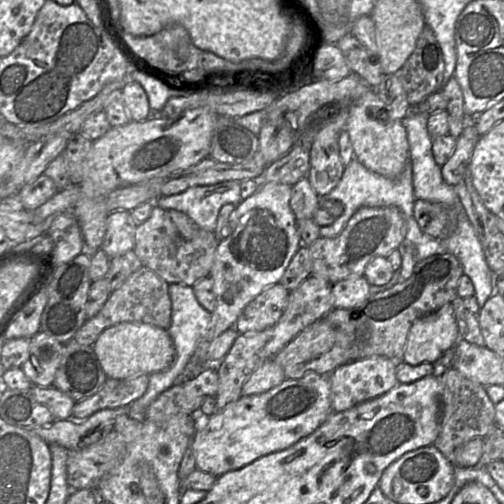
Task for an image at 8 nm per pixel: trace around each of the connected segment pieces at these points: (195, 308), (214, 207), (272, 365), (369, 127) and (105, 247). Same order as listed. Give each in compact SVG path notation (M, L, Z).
M169 284L168 292L171 299L172 315L171 324L167 329L175 350L176 359L174 363L166 370L155 372L149 375L149 385L146 392L133 403L128 405L128 415L130 418L143 423L144 413L148 406L164 391L169 389L183 372L185 367L191 361L199 342L205 336L210 325L212 314L205 310L198 302L193 288L185 284Z
M229 180L214 185L195 186L175 194L159 197L155 203L165 210L178 210L188 215L200 229L214 232L221 207L242 201L240 181Z
M272 357L251 373L242 387L241 395L248 396L267 392L285 379L283 368Z
M374 88L355 101L346 130L353 146L354 157L367 169L390 179L402 173L409 160L407 130L402 120L389 118L388 111Z
M115 210L110 212L107 216L106 233L100 249L110 259L129 250L134 250L136 226L137 223L130 211Z

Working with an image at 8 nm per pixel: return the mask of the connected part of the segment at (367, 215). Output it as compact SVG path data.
M393 206L361 207L349 219L339 235L319 237L308 246L312 257L312 274L331 285L351 276L362 276L365 266L375 257L386 257L397 249L406 234L406 221Z

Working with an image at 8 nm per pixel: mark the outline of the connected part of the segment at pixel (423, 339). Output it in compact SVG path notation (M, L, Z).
M451 304L417 319L411 326L403 353L409 365L433 364L455 346L460 333Z

